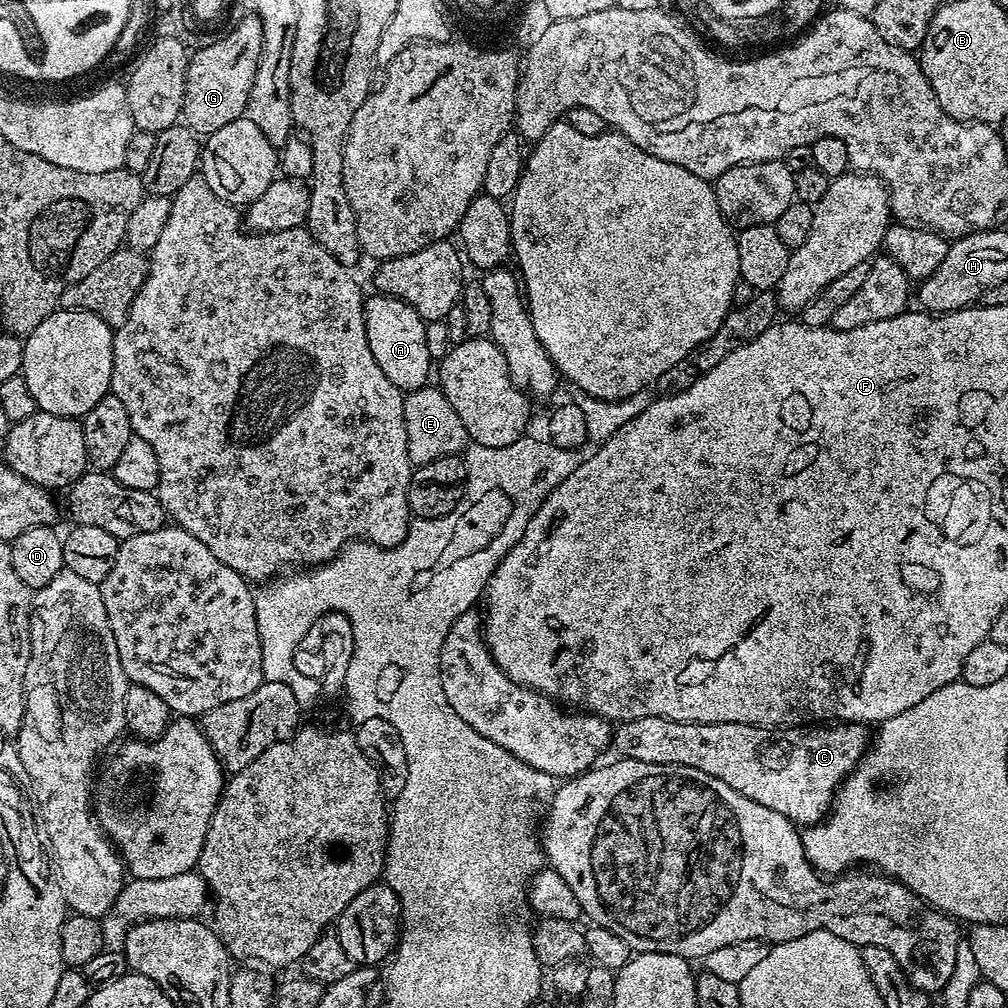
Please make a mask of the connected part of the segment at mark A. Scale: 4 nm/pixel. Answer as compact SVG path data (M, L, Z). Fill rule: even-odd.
M372 294L365 299L364 317L366 318L366 338L370 342L370 354L374 354L374 362L378 362L378 366L382 366L382 374L386 374L386 378L390 378L390 382L394 382L394 386L398 386L401 392L407 394L415 388L423 388L429 383L428 371L433 371L434 361L430 350L426 350L426 330L424 325L426 321L414 311L410 306L406 306L406 302L402 302L393 296L381 296Z

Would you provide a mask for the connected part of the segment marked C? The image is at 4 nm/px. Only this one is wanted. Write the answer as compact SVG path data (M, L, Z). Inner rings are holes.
M651 716L623 721L614 732L614 748L623 759L666 766L690 766L726 782L730 790L738 790L750 802L778 810L797 826L816 826L832 812L841 791L840 783L857 771L870 747L869 729L862 724L836 722L831 726L797 726L795 728L759 728L753 724L683 724L665 716Z

